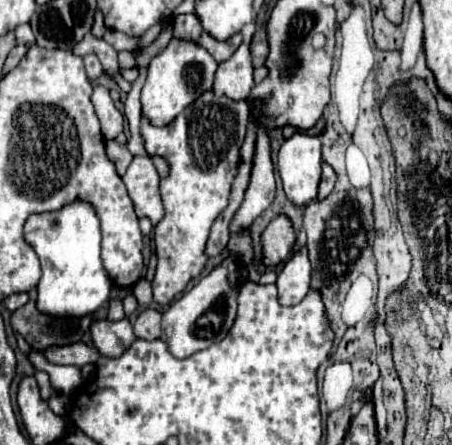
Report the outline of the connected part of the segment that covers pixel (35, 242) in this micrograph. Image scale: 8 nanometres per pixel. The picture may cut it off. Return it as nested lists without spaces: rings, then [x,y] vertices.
[[[77,200],[57,212],[31,216],[25,224],[25,240],[35,248],[43,268],[37,284],[37,306],[43,314],[81,318],[109,300],[111,280],[101,264],[101,230],[91,204]]]

